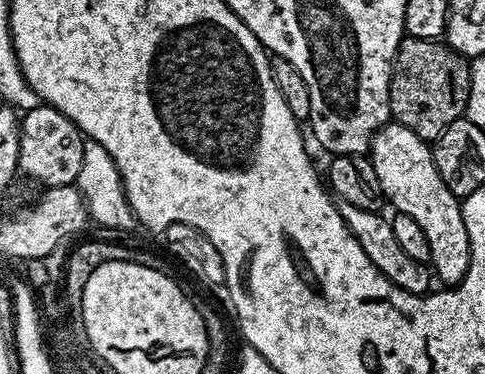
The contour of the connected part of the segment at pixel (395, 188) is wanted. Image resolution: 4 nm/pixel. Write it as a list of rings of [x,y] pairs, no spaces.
[[[391,120],[375,131],[369,157],[373,172],[377,172],[377,180],[381,180],[384,199],[390,205],[392,202],[398,213],[413,216],[421,232],[425,232],[425,240],[429,240],[429,265],[434,277],[438,281],[440,278],[443,281],[440,283],[447,288],[459,285],[465,272],[469,272],[469,232],[465,232],[460,199],[445,188],[445,180],[441,180],[441,172],[437,172],[437,164],[431,155],[431,146],[417,136],[417,132]]]

